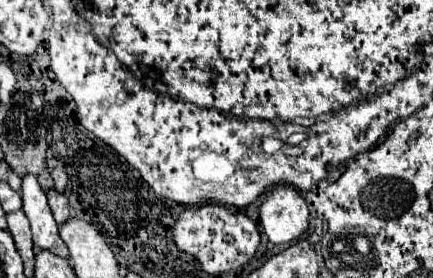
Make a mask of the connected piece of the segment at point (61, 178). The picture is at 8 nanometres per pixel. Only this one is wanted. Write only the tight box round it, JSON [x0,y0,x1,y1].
[47,157,67,191]

